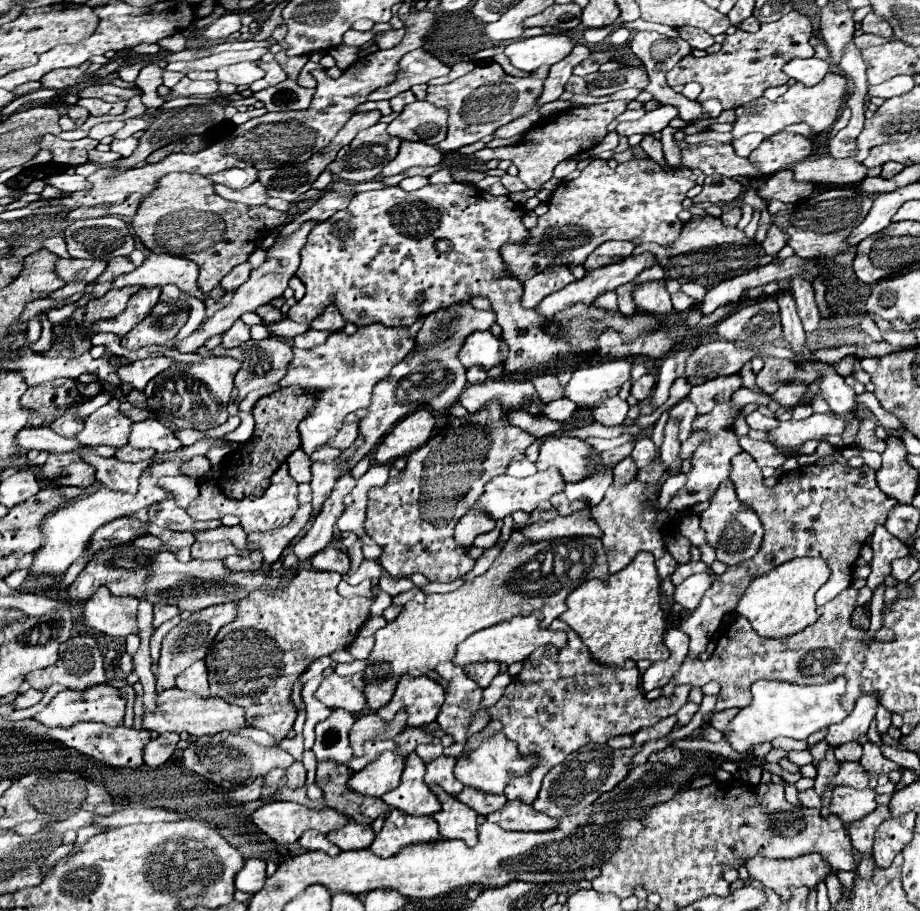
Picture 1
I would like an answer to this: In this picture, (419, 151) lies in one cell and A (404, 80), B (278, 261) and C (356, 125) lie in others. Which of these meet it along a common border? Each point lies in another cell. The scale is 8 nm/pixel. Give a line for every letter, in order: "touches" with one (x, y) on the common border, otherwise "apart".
A: apart
B: apart
C: apart

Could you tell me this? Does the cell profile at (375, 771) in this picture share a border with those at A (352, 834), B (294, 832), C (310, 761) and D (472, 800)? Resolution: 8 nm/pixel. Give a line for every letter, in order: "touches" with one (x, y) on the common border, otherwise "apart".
A: apart
B: apart
C: apart
D: apart

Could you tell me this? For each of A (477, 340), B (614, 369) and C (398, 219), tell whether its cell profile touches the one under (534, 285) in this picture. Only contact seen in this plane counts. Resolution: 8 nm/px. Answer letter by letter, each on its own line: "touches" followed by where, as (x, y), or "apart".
A: apart
B: apart
C: touches (522, 303)

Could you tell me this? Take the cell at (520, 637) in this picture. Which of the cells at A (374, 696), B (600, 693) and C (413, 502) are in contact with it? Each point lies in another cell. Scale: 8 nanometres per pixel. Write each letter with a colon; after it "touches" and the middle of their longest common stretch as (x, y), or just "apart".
A: touches (487, 627)
B: touches (549, 644)
C: apart

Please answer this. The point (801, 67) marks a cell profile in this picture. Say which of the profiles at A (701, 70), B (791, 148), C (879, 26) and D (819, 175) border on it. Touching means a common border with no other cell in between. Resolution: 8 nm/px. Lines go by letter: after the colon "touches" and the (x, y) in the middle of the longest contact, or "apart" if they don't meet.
A: touches (792, 59)
B: apart
C: apart
D: apart

